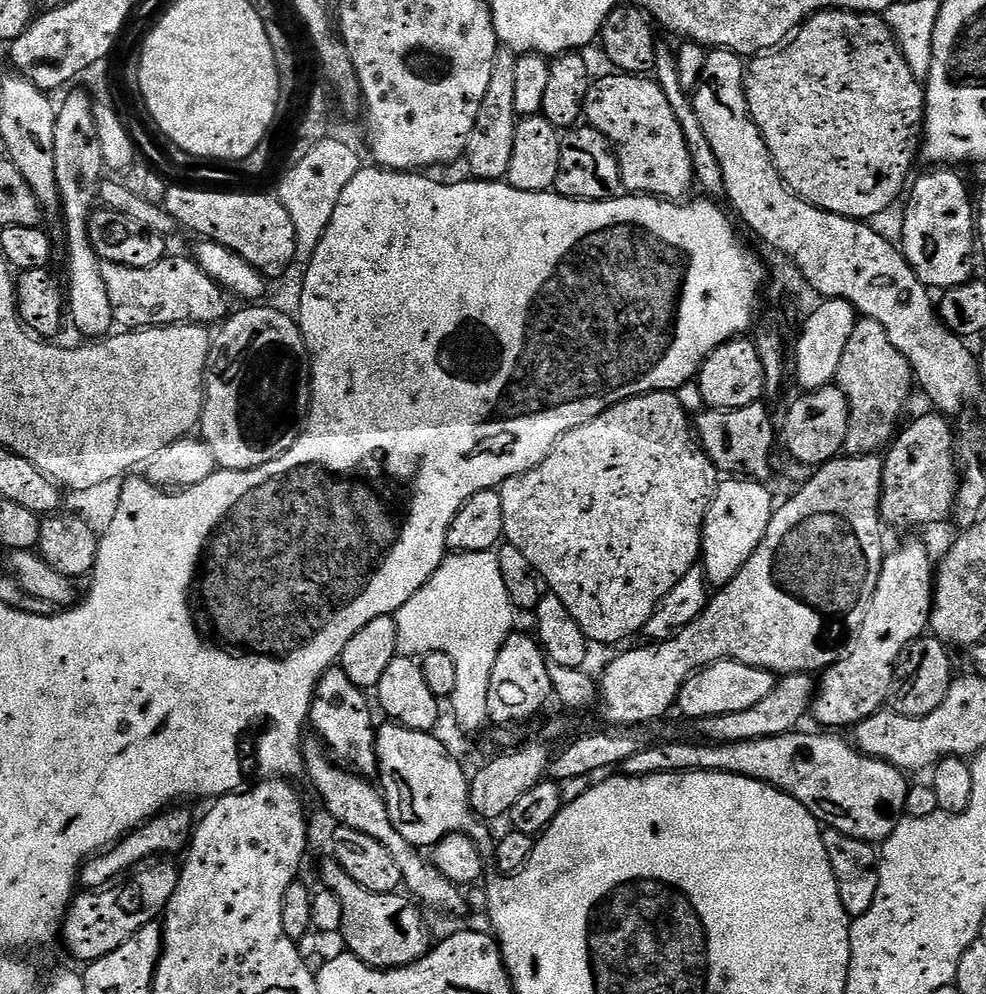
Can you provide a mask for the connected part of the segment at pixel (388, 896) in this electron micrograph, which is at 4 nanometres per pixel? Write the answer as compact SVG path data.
M335 858L320 868L320 880L327 891L334 893L342 904L342 926L339 935L344 936L343 947L366 962L371 968L402 968L422 959L434 940L428 937L421 909L407 895L396 892L371 892L366 886L358 886Z

